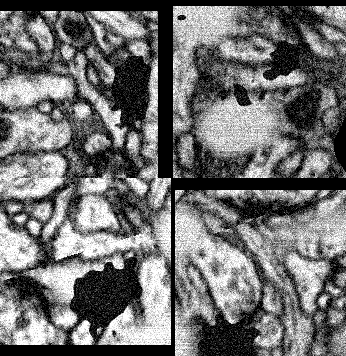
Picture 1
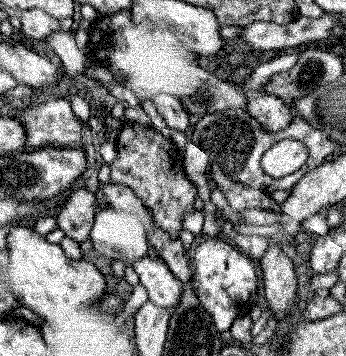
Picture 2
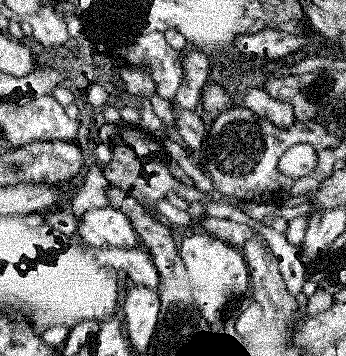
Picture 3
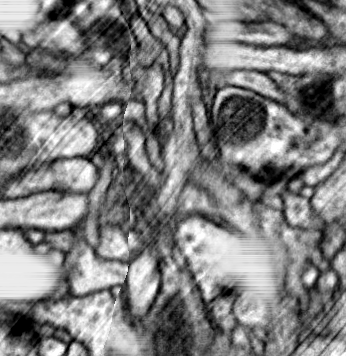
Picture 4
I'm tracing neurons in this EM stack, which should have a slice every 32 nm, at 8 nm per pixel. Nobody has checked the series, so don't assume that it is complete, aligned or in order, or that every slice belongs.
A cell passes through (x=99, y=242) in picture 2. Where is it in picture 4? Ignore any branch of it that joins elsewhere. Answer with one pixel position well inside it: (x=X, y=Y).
(x=113, y=245)

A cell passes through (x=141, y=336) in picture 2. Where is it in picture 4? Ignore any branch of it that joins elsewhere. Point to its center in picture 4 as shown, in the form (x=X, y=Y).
(x=142, y=280)

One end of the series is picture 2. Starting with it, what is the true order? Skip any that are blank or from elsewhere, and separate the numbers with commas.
2, 3, 1, 4

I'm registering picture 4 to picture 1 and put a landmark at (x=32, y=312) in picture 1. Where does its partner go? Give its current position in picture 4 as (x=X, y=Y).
(x=22, y=349)

